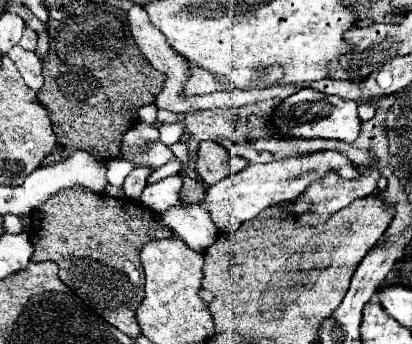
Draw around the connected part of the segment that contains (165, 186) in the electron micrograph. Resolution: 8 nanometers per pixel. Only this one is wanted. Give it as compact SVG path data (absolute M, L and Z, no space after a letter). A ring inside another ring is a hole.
M182 172L170 178L160 180L158 184L148 184L140 196L140 202L154 212L168 210L180 202L180 188L182 188Z

